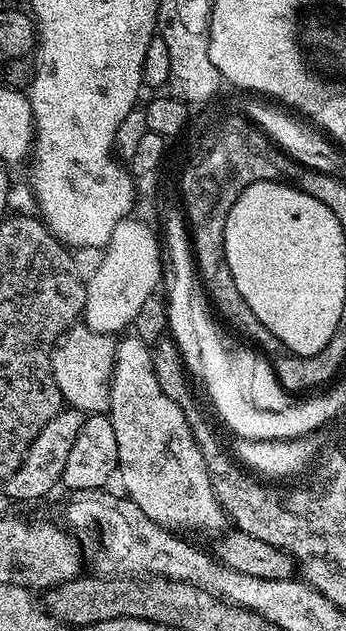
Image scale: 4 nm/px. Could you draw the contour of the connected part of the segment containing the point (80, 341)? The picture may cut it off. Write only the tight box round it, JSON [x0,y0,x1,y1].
[50,322,114,414]

